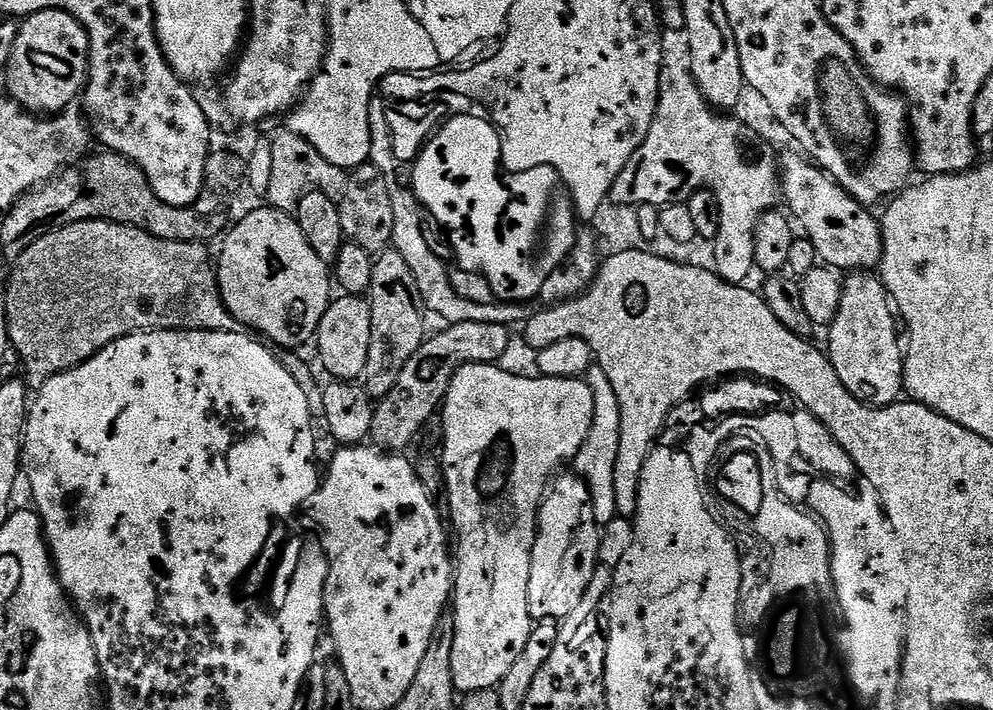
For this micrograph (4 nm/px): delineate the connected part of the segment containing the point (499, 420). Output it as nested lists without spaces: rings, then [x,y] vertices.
[[[499,363],[463,364],[453,374],[451,380],[447,381],[446,391],[442,396],[444,488],[446,493],[448,492],[448,512],[452,515],[450,528],[454,533],[454,587],[450,597],[450,614],[454,618],[454,650],[450,650],[450,674],[456,691],[460,694],[499,686],[526,648],[527,639],[530,638],[534,627],[528,605],[528,591],[530,590],[530,562],[536,541],[536,526],[540,519],[540,506],[546,495],[546,489],[557,471],[555,468],[563,460],[575,461],[578,450],[582,450],[582,442],[586,442],[586,434],[590,434],[590,426],[594,422],[594,394],[590,390],[587,379],[571,380],[542,375],[515,376],[514,373],[500,367],[504,366]]]

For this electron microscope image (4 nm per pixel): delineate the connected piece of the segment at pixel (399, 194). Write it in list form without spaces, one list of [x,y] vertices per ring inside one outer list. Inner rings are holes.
[[[394,178],[388,180],[388,189],[390,190],[390,206],[394,206],[394,234],[392,235],[391,247],[402,254],[406,260],[407,266],[414,274],[414,279],[418,284],[418,290],[421,292],[421,298],[426,305],[429,313],[437,312],[440,316],[445,316],[445,321],[461,324],[463,320],[481,320],[490,322],[496,320],[497,305],[480,304],[481,302],[466,302],[460,297],[457,285],[452,285],[449,270],[441,270],[436,256],[428,252],[424,240],[420,236],[420,224],[416,224],[416,208],[412,208],[413,202],[416,201],[415,195],[406,190],[406,184]],[[405,188],[405,192],[404,192]]]

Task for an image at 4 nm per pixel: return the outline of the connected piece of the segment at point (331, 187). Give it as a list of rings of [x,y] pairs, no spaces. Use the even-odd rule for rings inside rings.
[[[283,130],[274,140],[271,139],[272,173],[270,186],[267,190],[267,203],[271,207],[279,209],[288,215],[297,212],[301,198],[306,191],[313,189],[326,194],[328,198],[339,201],[345,196],[348,188],[349,173],[333,163],[327,162],[326,158],[319,154],[314,146],[310,146],[307,139],[297,135],[291,130]]]

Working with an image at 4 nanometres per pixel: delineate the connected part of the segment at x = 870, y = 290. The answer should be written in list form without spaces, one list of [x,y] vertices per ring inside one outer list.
[[[860,270],[849,276],[844,280],[836,316],[827,329],[829,361],[854,398],[872,408],[887,408],[904,392],[904,352],[901,333],[896,333],[898,320],[879,275]]]

